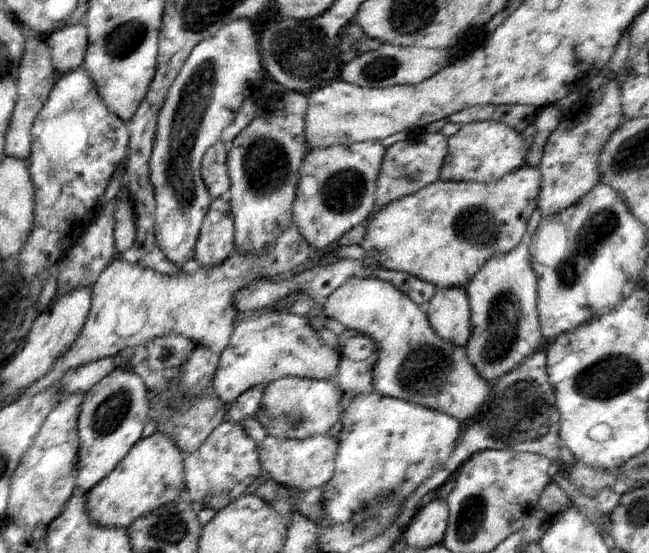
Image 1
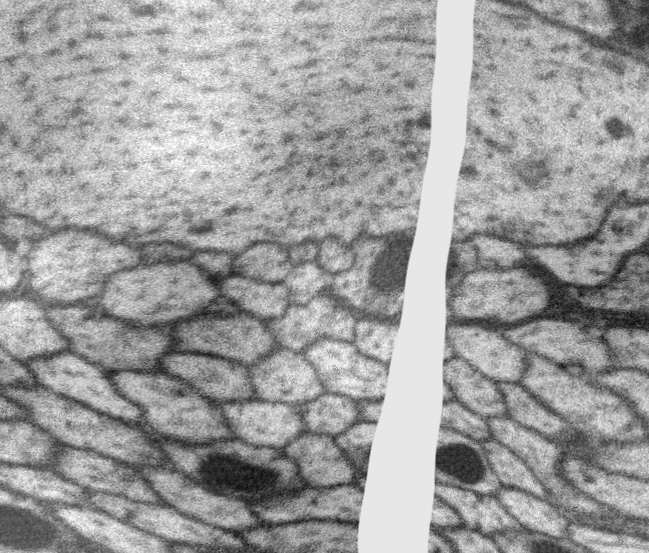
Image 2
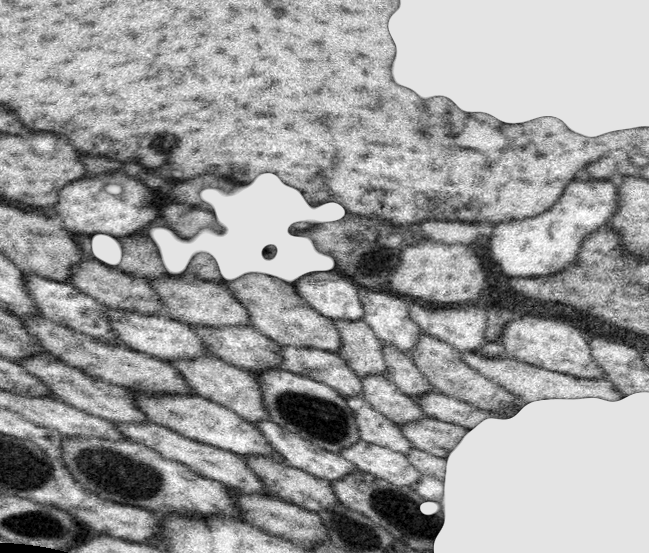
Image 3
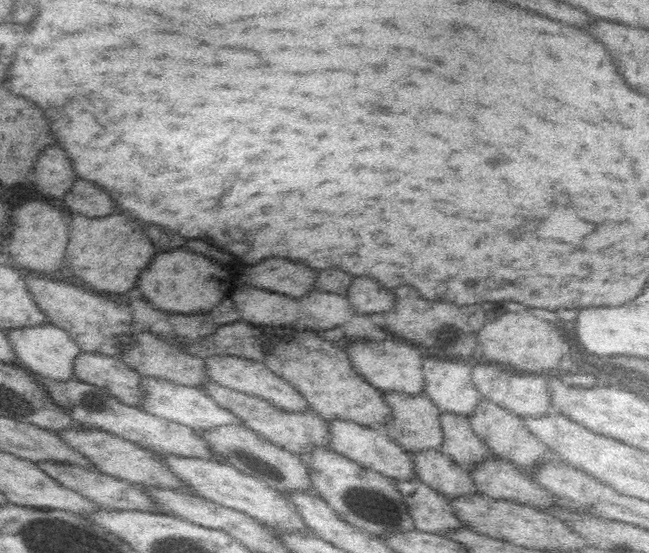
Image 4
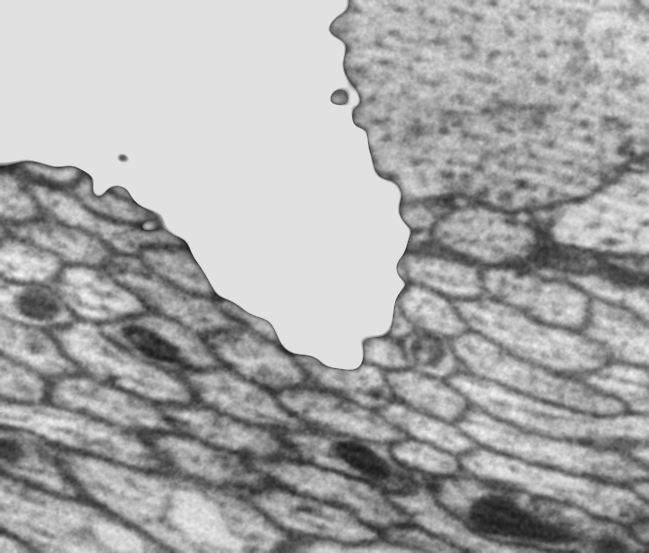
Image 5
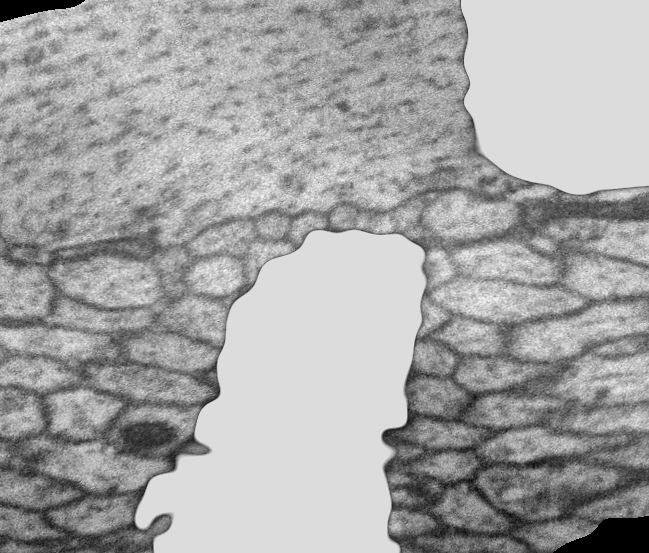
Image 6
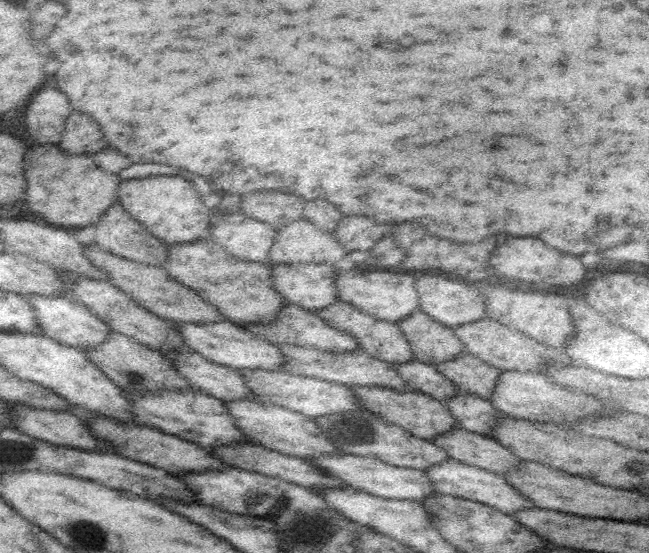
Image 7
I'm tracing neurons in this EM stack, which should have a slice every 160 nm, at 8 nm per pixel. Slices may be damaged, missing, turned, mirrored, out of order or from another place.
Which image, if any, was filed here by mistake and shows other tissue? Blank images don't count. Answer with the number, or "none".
1

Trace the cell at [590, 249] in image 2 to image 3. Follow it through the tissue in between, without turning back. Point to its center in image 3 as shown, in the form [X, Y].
[545, 245]

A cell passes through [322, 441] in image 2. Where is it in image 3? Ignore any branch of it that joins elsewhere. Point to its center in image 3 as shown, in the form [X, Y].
[232, 387]

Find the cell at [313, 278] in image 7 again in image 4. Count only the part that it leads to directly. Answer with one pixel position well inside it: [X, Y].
[390, 366]

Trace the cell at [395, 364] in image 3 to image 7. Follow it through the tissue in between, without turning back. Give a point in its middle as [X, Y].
[383, 341]

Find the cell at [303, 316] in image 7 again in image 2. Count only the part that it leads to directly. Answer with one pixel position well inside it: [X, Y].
[475, 393]

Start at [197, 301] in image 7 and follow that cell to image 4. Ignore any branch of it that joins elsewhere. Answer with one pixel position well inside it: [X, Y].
[244, 376]

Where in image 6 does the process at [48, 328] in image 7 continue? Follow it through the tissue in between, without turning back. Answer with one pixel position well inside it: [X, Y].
[74, 413]

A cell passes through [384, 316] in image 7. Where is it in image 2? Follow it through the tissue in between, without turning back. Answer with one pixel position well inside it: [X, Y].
[496, 359]

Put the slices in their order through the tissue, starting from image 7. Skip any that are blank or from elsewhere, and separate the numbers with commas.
7, 6, 5, 4, 3, 2

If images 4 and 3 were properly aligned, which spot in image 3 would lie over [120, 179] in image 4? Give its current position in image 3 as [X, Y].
[45, 96]

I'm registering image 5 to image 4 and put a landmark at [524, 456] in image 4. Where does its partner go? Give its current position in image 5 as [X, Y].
[470, 342]

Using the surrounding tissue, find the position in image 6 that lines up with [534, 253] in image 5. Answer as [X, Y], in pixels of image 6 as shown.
[516, 226]

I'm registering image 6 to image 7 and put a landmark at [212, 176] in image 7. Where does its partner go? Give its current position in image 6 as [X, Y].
[140, 231]

